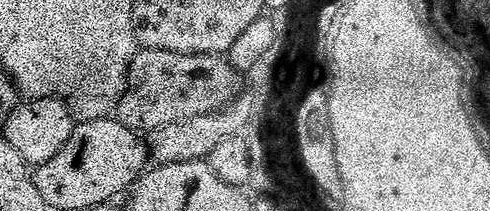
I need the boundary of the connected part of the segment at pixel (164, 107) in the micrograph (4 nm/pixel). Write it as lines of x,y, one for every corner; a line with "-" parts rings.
141,50
132,63
128,87
114,115
122,125
137,133
151,133
199,115
215,115
237,98
236,79
238,73
231,63
218,55

